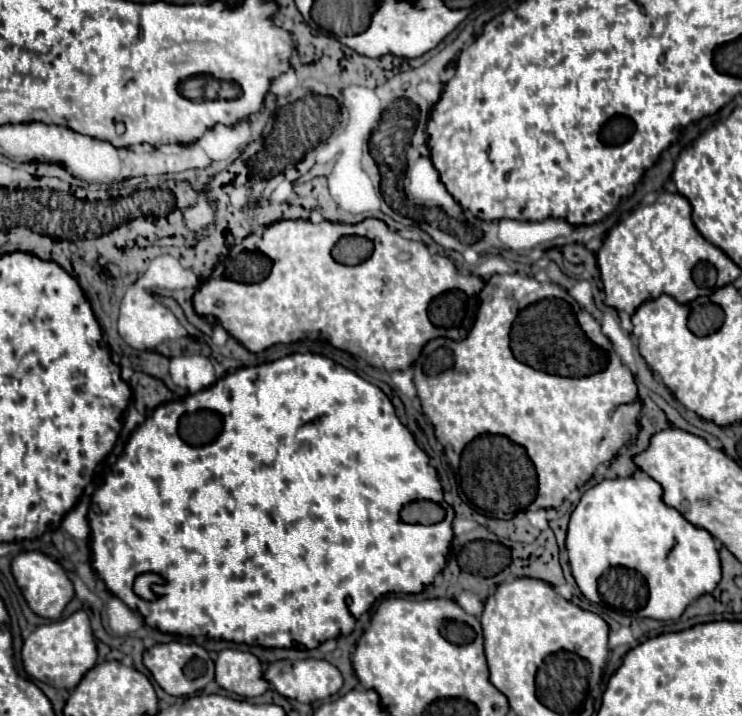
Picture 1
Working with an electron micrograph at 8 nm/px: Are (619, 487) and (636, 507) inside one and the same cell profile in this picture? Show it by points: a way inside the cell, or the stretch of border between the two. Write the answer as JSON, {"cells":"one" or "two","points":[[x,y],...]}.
{"cells":"one","points":[[620,500]]}

